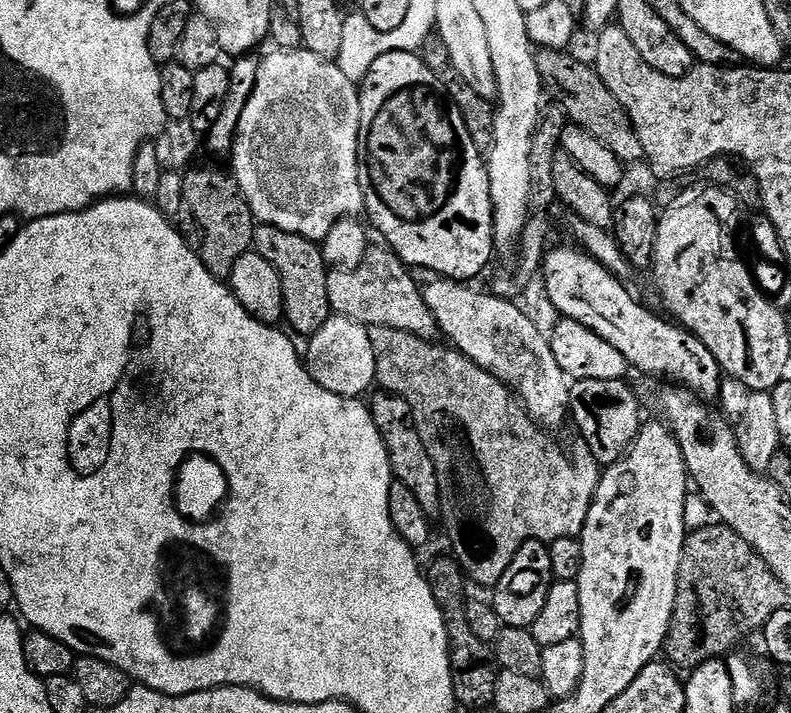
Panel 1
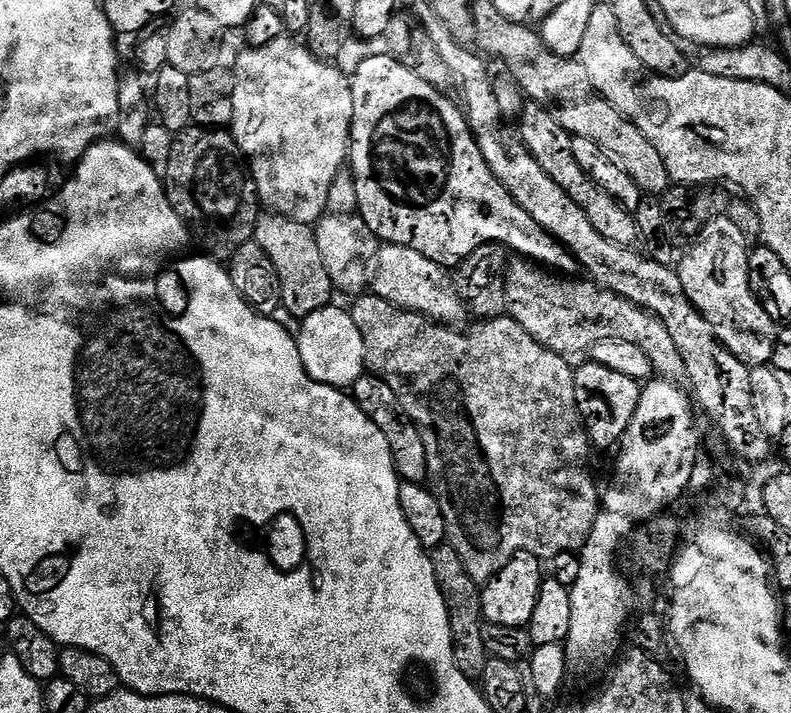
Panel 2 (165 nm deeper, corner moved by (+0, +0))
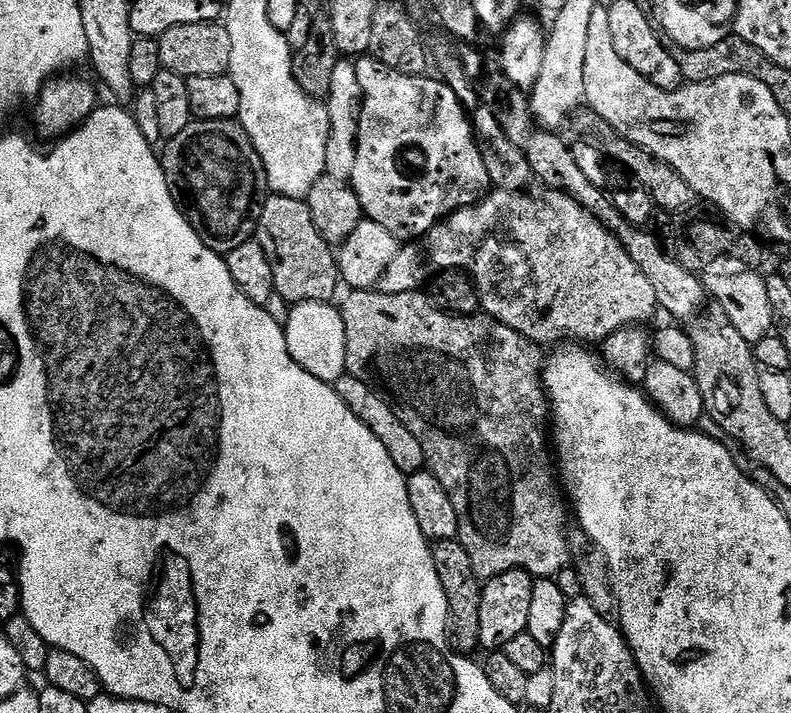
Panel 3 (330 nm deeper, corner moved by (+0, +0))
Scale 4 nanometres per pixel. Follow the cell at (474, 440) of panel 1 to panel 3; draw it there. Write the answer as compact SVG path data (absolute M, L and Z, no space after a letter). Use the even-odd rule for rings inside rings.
M352 290L347 293L344 304L339 305L342 314L342 326L346 326L346 373L349 376L366 382L374 391L380 393L390 402L394 414L418 438L422 445L422 454L427 471L442 482L446 494L450 494L450 502L454 502L454 511L458 513L458 537L460 544L470 554L470 562L474 565L474 574L481 582L494 578L498 574L506 574L506 570L522 569L529 572L533 578L556 578L564 567L569 567L570 553L568 541L570 527L570 508L554 467L554 456L550 451L550 405L548 393L544 391L544 365L546 356L541 345L532 343L522 334L510 330L493 316L473 314L457 316L436 307L431 299L423 295L423 291L403 292L402 294L386 294L379 290Z

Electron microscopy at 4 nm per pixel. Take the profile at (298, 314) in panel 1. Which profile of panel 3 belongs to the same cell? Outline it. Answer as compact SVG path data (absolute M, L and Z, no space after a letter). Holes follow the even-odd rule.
M269 195L262 206L254 239L266 250L270 266L274 269L276 295L286 303L335 301L336 287L341 287L340 266L333 245L327 244L310 218L310 210L304 200Z

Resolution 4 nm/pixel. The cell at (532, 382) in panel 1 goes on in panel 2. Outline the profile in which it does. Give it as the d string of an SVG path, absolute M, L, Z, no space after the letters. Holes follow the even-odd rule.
M384 244L374 257L374 271L370 276L371 291L378 298L390 302L402 312L417 312L440 326L460 326L470 313L456 293L453 277L418 250L397 244Z

